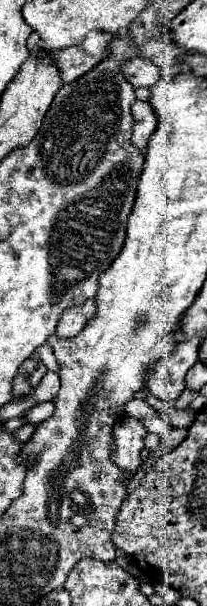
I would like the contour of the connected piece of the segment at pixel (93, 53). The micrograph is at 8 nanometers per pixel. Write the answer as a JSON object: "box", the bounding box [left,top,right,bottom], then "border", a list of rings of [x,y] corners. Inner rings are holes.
{"box":[51,32,115,82],"border":[[[89,32],[85,42],[81,46],[71,46],[67,50],[51,52],[51,58],[55,60],[63,82],[73,82],[79,76],[93,70],[99,62],[103,62],[109,56],[109,42],[115,38],[115,34],[103,34],[103,32]]]}

